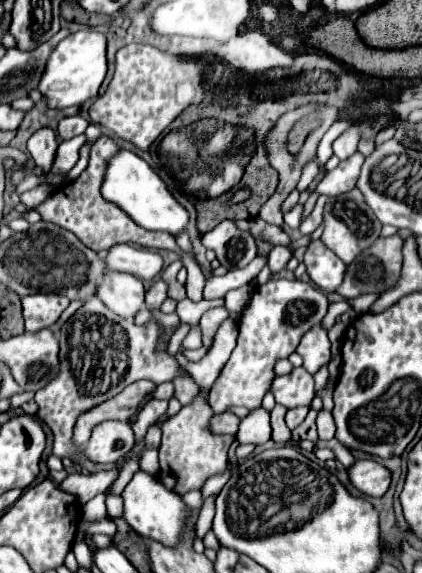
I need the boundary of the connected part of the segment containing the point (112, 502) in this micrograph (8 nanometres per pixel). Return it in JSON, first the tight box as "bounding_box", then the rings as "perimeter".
{"bounding_box":[106,489,122,517],"perimeter":[[[106,489],[106,509],[110,517],[122,517],[122,499],[118,495],[108,493],[110,489]]]}

